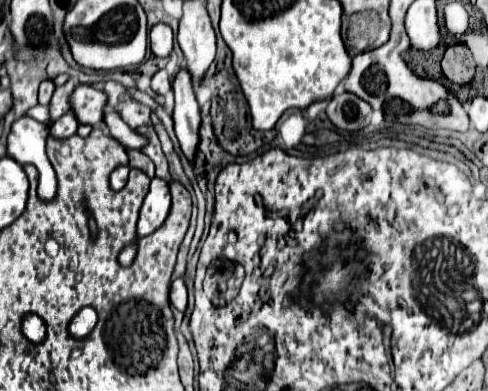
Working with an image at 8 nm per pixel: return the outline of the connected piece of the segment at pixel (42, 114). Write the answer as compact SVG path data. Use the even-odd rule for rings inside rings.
M38 104L27 112L27 116L34 118L35 120L45 124L48 127L52 125L49 119L48 106Z

